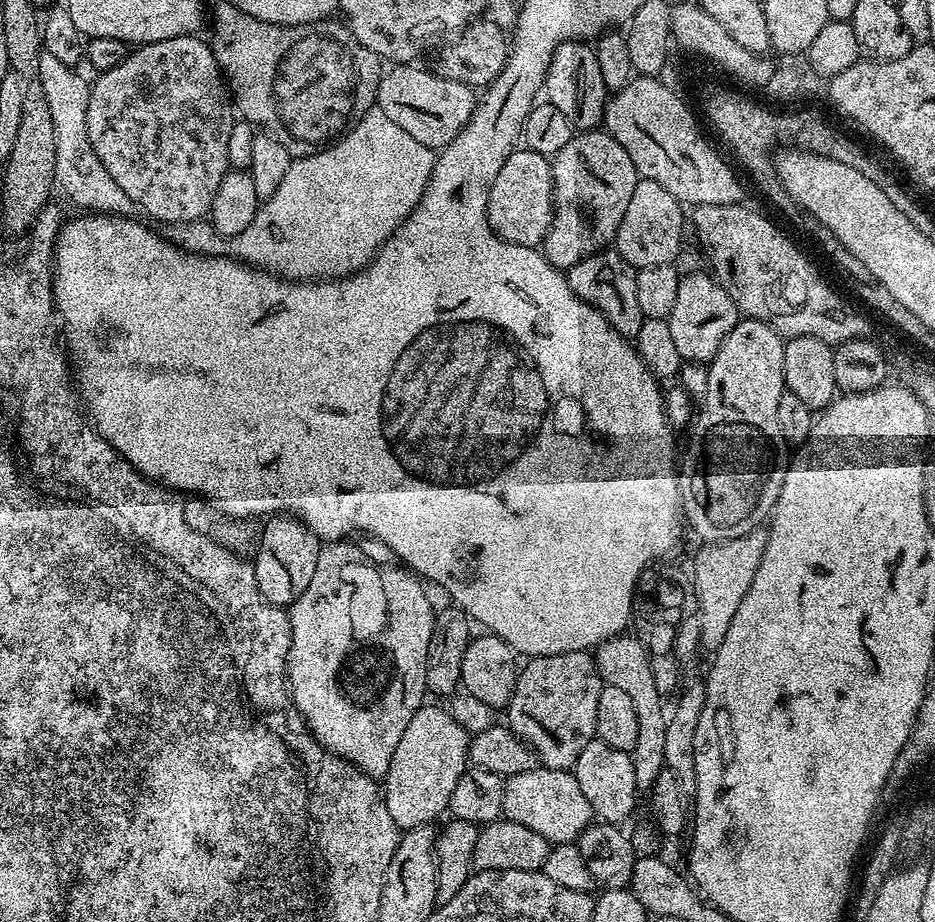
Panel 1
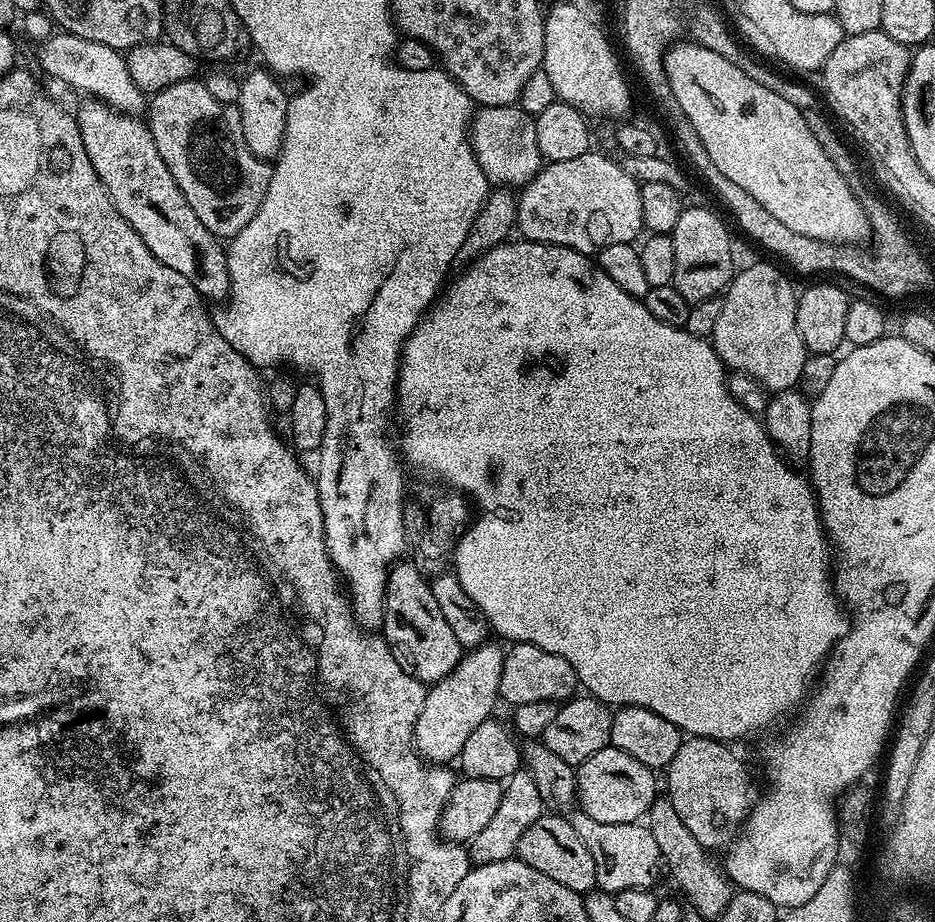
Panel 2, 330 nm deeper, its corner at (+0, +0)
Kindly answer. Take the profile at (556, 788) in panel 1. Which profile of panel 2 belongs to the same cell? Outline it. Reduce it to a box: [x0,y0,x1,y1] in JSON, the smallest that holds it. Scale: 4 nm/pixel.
[570,810,662,893]

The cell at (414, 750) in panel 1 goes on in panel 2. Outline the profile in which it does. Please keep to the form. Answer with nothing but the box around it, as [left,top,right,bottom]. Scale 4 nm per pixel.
[416,642,505,766]

